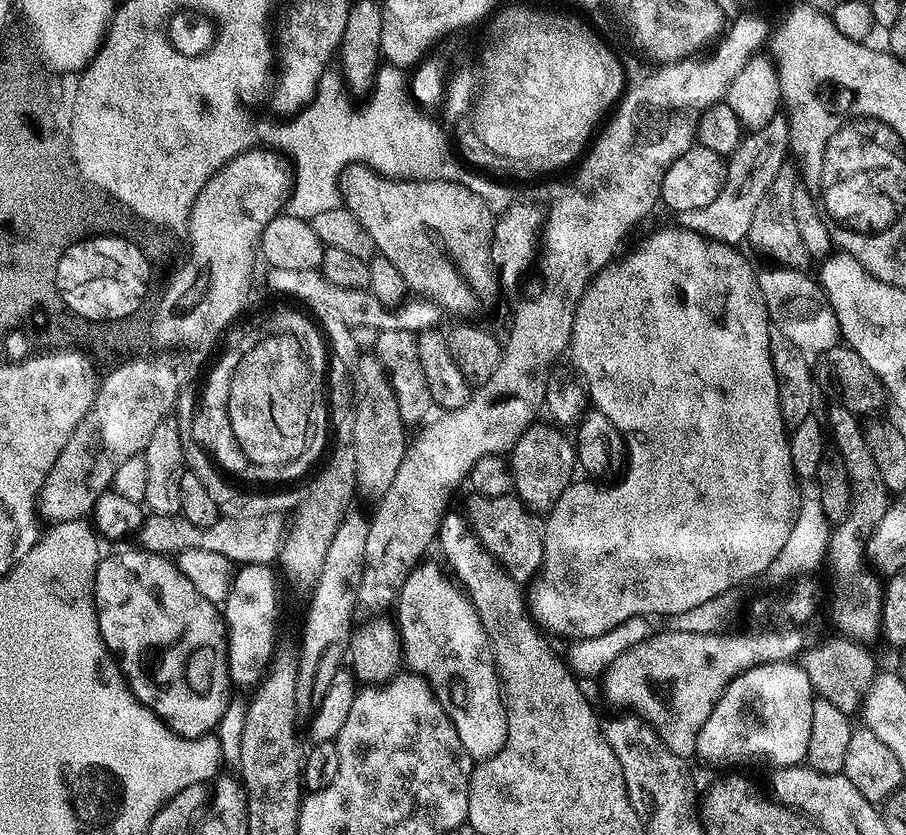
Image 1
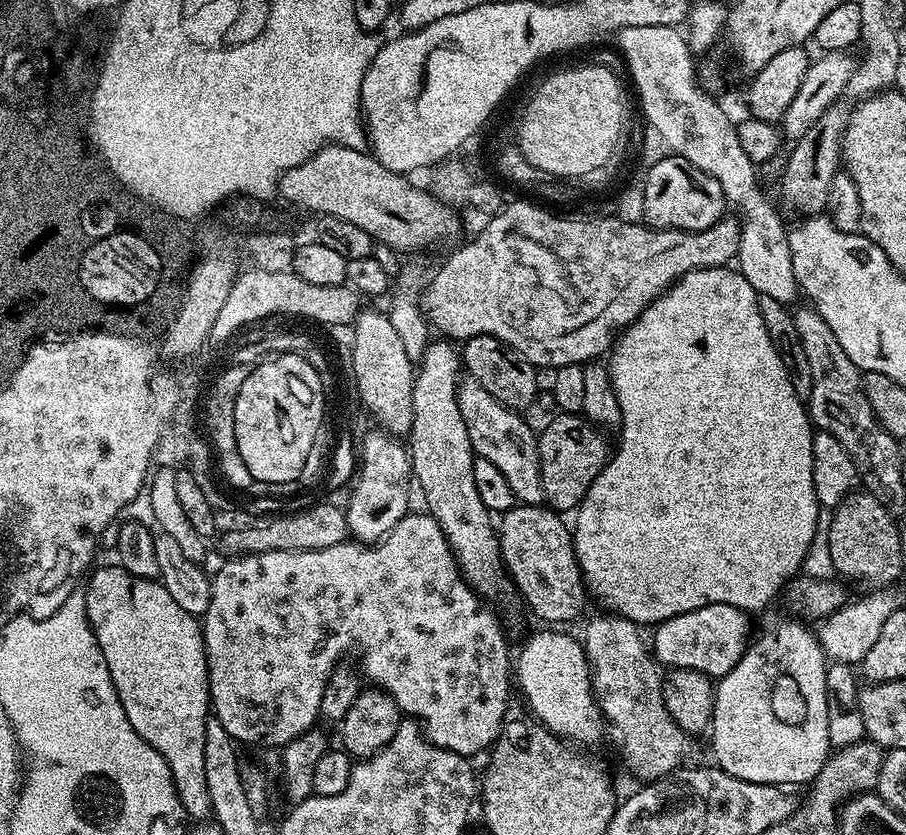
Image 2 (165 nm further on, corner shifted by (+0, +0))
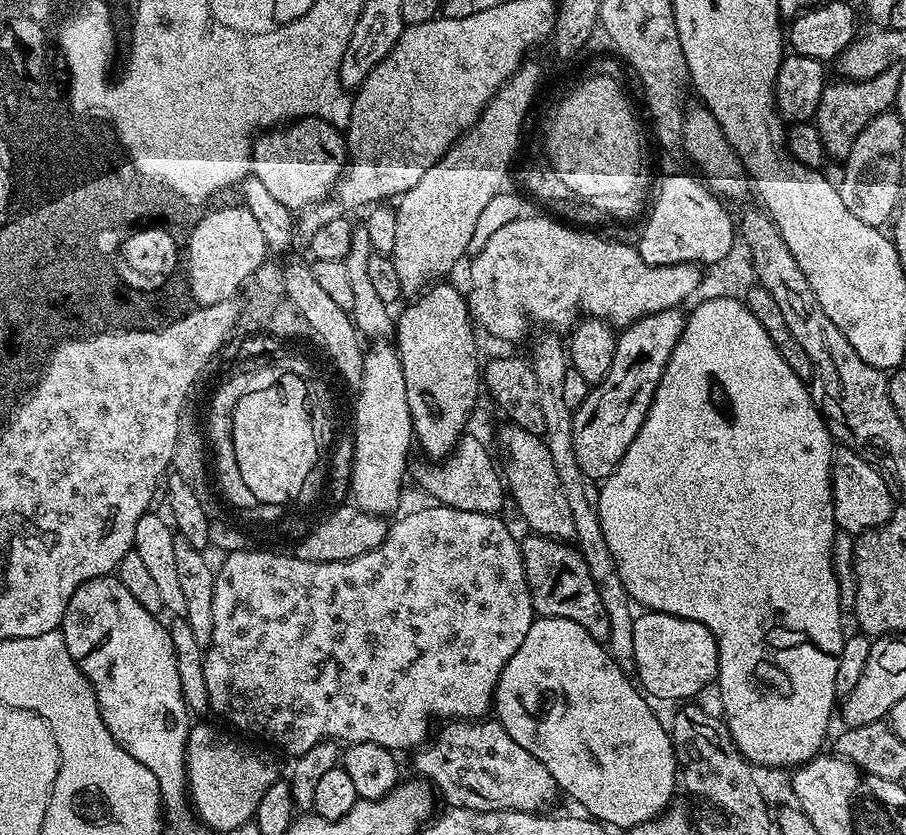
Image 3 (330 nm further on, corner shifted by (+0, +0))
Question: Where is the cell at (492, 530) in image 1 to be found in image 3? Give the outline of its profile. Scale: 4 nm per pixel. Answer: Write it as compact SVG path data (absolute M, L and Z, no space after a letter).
M528 534L520 540L522 566L528 592L532 596L532 611L537 617L553 616L559 620L573 620L590 634L590 638L607 641L610 634L610 618L598 598L598 590L586 570L586 562L571 543L551 540L549 536Z

